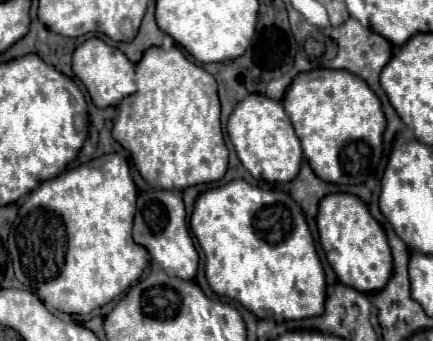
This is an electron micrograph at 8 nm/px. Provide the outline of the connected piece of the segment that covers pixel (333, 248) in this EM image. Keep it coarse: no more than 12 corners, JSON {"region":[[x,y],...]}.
{"region":[[325,196],[319,242],[337,278],[383,290],[393,258],[361,198]]}

